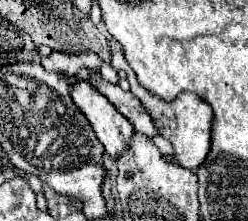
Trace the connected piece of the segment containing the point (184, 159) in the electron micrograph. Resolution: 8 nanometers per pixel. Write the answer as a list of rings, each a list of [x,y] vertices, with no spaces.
[[[111,39],[109,44],[112,51],[111,65],[116,71],[123,70],[126,72],[126,79],[130,83],[130,91],[146,105],[146,109],[152,115],[152,119],[154,119],[156,127],[160,129],[162,137],[166,137],[172,143],[174,153],[176,153],[176,163],[180,163],[182,167],[186,167],[190,171],[198,169],[204,163],[206,155],[210,153],[210,133],[212,133],[210,129],[212,129],[212,121],[214,121],[214,113],[212,113],[210,105],[204,99],[200,99],[198,95],[194,95],[194,93],[180,93],[176,97],[176,101],[172,101],[172,103],[166,103],[166,101],[158,99],[158,97],[150,95],[136,81],[136,75],[121,52],[119,44],[114,39]]]

